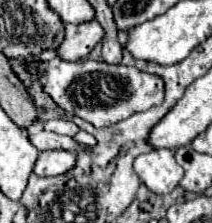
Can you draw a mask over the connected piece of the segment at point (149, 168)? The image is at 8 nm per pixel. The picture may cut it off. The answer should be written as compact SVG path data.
M153 149L139 155L133 163L133 169L139 179L157 195L171 193L183 177L183 167L175 161L169 149Z

